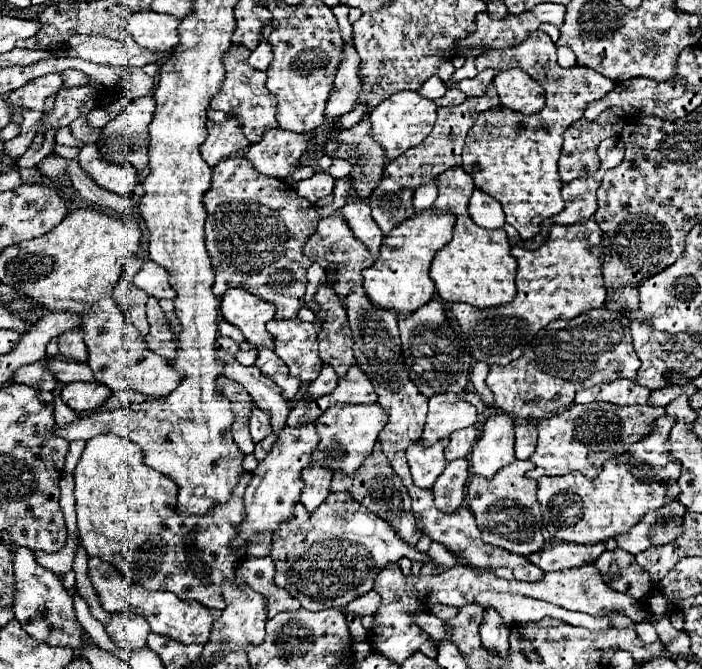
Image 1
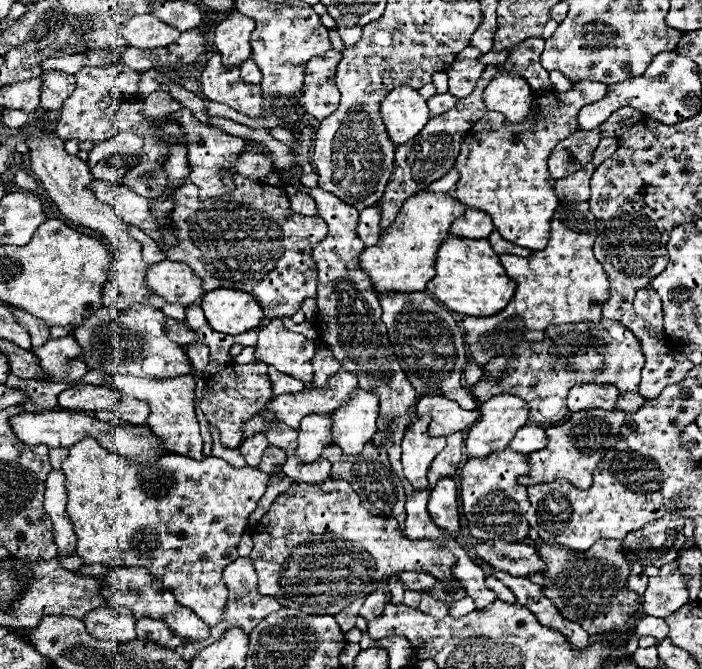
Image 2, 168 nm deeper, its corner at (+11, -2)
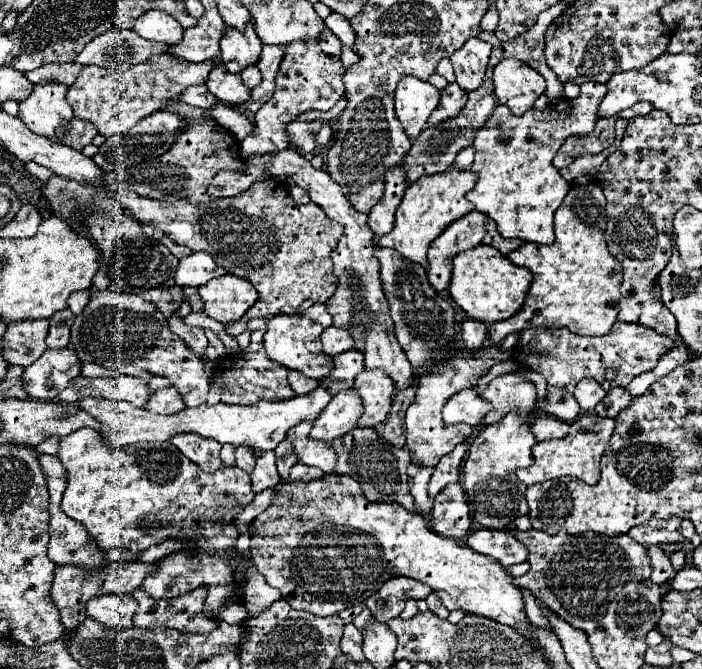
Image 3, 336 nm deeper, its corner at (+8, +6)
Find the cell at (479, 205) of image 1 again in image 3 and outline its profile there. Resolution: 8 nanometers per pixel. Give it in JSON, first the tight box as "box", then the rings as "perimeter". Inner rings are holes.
{"box":[427,210,487,292],"perimeter":[[[473,210],[467,216],[453,222],[439,238],[435,238],[427,250],[427,278],[431,286],[441,292],[451,280],[451,262],[455,254],[471,250],[483,240],[483,226],[487,216]]]}

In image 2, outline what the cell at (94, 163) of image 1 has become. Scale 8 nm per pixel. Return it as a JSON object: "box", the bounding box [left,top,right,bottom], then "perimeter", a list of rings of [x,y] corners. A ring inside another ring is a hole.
{"box":[88,132,144,184],"perimeter":[[[120,132],[114,138],[94,144],[88,152],[88,166],[96,180],[120,184],[122,176],[138,162],[144,140],[132,132]]]}

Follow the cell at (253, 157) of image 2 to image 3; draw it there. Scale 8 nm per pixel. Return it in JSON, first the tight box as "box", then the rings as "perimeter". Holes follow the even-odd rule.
{"box":[241,30,345,156],"perimeter":[[[325,30],[315,42],[291,42],[285,50],[285,58],[279,66],[279,74],[275,76],[275,92],[273,96],[261,106],[261,110],[255,114],[255,130],[241,142],[241,156],[251,154],[269,154],[285,150],[289,144],[289,134],[285,132],[285,126],[295,120],[295,114],[303,114],[309,110],[329,110],[343,94],[343,74],[345,68],[339,60],[341,54],[341,42],[339,38]],[[295,54],[307,54],[301,62],[295,64]]]}

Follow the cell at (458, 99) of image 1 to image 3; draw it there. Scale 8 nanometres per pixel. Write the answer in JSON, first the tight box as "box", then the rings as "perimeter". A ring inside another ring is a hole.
{"box":[429,84,467,126],"perimeter":[[[449,84],[441,92],[441,104],[439,104],[439,108],[433,110],[433,114],[429,118],[429,126],[445,122],[447,118],[459,116],[459,110],[465,106],[465,102],[467,102],[467,92],[463,88],[459,88],[457,84]]]}

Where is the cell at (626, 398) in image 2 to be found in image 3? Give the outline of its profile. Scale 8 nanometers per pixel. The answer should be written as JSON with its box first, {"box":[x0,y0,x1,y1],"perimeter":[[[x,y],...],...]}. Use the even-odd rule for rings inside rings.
{"box":[595,388,631,418],"perimeter":[[[613,388],[605,394],[605,398],[599,402],[599,406],[595,406],[595,412],[603,418],[615,418],[615,414],[619,414],[623,408],[627,408],[631,404],[631,396],[625,392],[625,388]]]}

